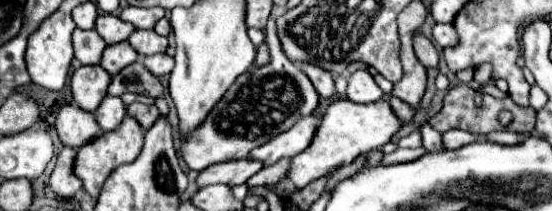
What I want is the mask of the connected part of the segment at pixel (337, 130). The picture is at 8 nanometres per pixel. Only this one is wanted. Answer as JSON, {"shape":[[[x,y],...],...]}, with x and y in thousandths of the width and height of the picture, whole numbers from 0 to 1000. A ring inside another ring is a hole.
{"shape":[[[611,469],[582,555],[582,592],[574,602],[563,687],[527,754],[520,848],[527,848],[538,896],[549,896],[553,877],[560,877],[560,858],[585,839],[618,782],[632,782],[643,744],[705,678],[723,602],[726,573],[719,573],[716,536],[705,517],[705,488],[694,469],[665,498],[639,488],[632,469]]]}

